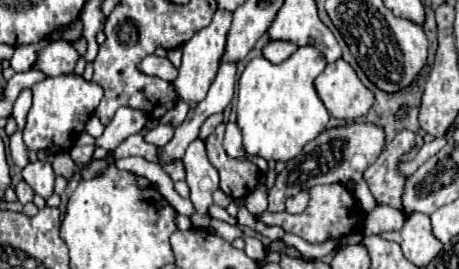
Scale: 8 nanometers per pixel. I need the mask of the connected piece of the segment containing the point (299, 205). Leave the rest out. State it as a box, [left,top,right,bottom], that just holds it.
[285,191,309,213]

